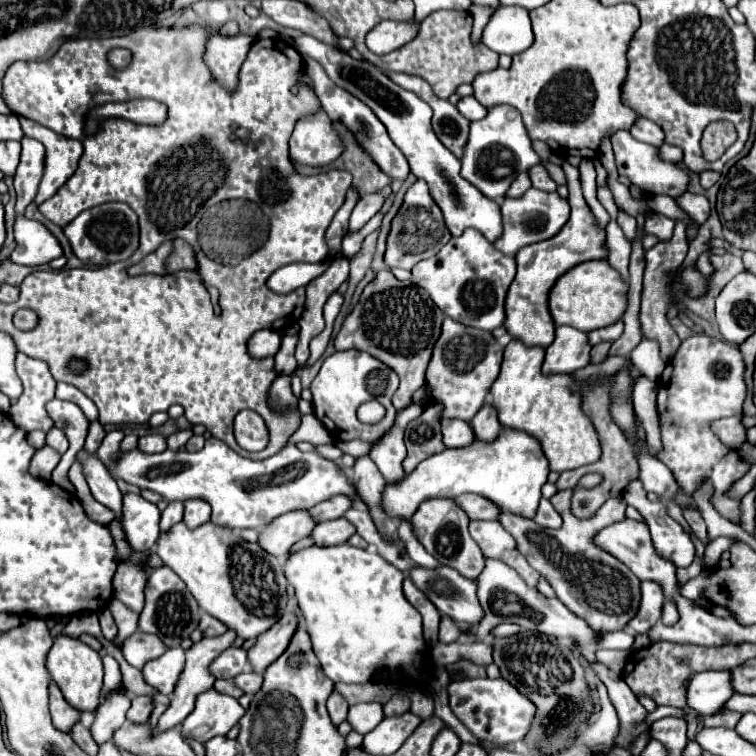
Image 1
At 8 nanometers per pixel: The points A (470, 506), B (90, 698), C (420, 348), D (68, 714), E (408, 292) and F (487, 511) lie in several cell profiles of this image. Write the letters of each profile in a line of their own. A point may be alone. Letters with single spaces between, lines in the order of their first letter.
A F
B
C E
D

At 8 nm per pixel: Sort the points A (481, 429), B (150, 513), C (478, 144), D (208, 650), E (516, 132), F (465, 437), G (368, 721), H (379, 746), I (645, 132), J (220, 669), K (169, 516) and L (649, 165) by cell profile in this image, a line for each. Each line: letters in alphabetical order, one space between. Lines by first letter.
A
B
C E
D
F
G
H
I
J
K
L

